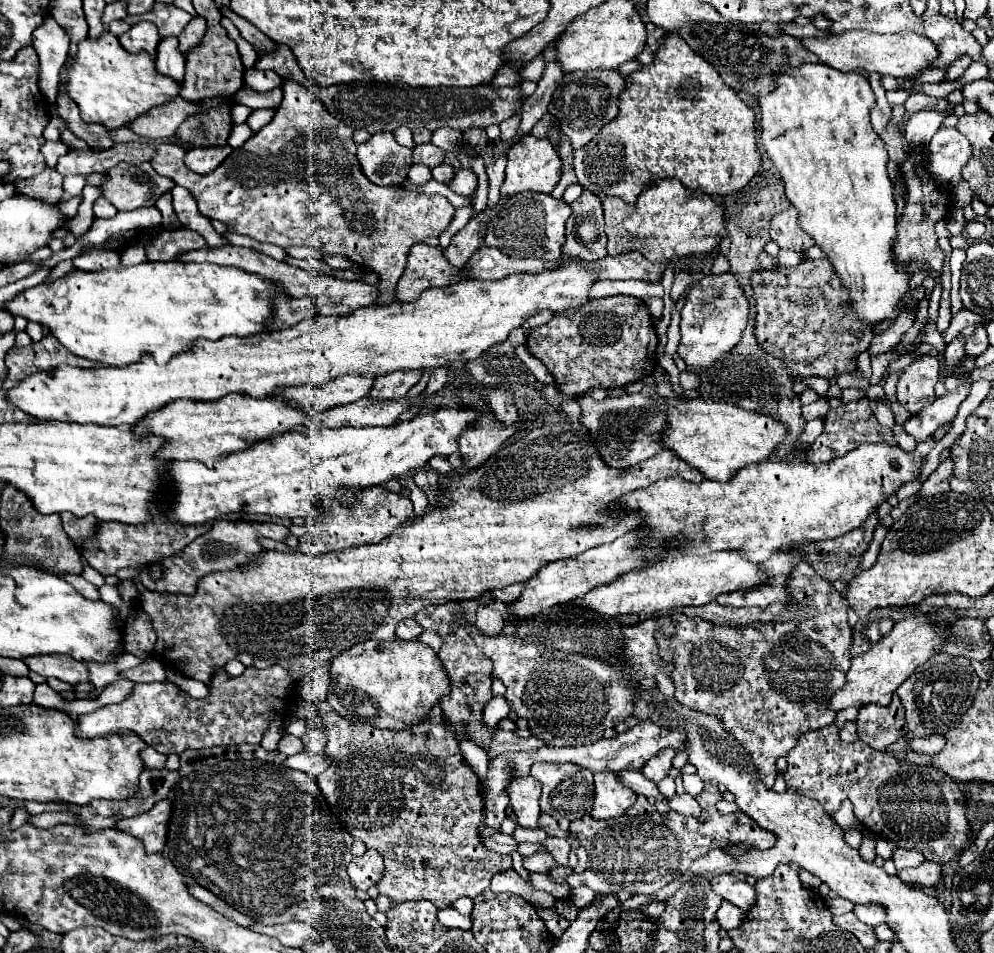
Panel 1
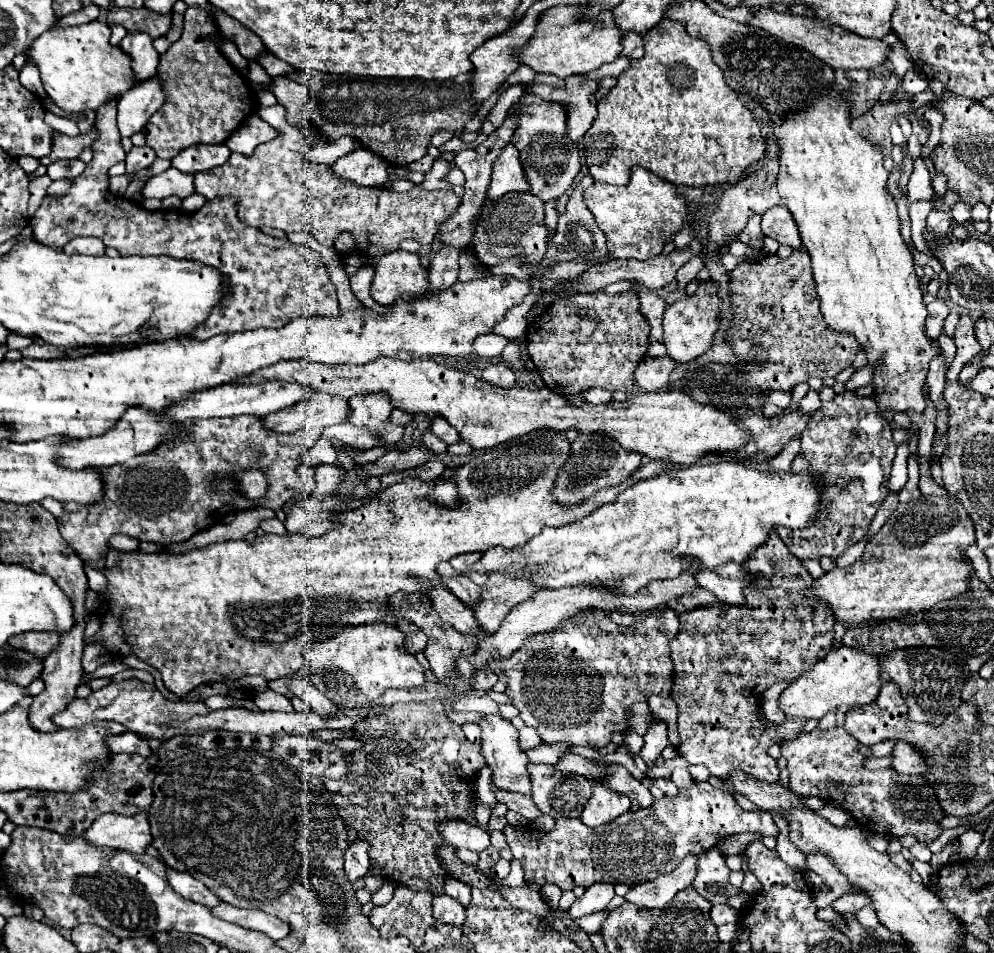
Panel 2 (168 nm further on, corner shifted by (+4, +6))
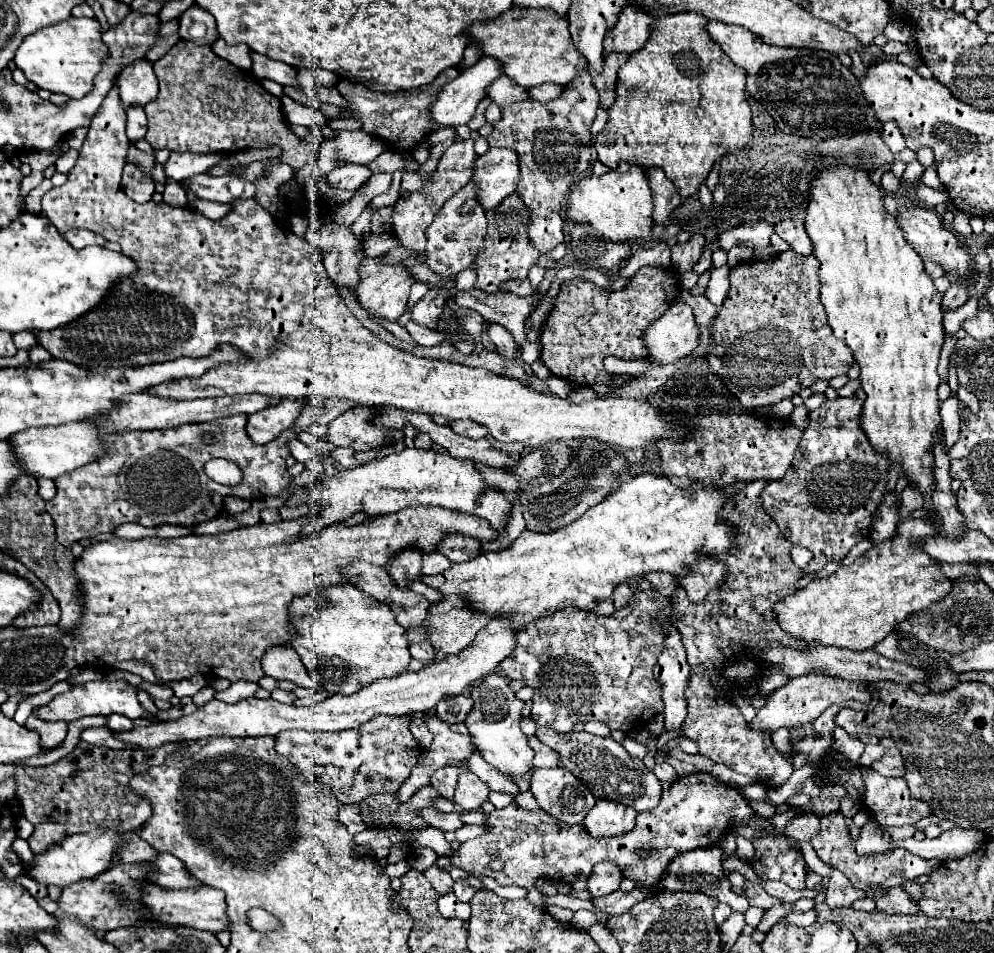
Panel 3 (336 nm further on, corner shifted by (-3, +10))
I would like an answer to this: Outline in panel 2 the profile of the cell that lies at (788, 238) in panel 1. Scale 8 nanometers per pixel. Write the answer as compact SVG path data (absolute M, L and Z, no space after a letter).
M774 206L762 216L762 232L764 236L770 236L778 240L780 244L792 246L792 248L802 248L802 240L798 234L798 226L792 220L792 214L788 212L786 206Z

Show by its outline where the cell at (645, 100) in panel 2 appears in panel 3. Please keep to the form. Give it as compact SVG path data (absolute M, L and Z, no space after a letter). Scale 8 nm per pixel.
M681 12L665 16L651 24L651 36L647 44L629 56L627 64L619 68L615 86L615 104L609 110L605 128L595 136L595 150L599 160L607 168L615 168L619 162L631 162L635 166L661 166L665 176L679 188L679 196L687 198L695 194L701 182L713 168L713 162L727 152L741 150L753 134L751 108L747 104L745 78L747 72L735 66L731 58L711 40L707 32L707 18L695 12Z

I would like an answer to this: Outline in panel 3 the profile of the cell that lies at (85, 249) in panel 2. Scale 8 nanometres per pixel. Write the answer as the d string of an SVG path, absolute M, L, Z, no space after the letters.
M69 230L63 234L63 238L73 246L73 248L85 248L85 246L91 246L91 244L97 244L97 246L103 246L105 244L105 238L95 234L95 232L89 232L89 230Z

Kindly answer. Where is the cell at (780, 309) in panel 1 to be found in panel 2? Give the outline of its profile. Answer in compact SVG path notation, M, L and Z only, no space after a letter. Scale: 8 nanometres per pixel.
M800 248L800 250L794 250L788 258L780 258L780 256L762 256L758 260L744 260L742 264L738 264L732 272L730 272L730 296L732 296L732 310L734 310L734 324L728 332L728 342L732 344L734 348L734 354L740 362L746 362L748 366L744 366L744 382L748 386L752 386L754 390L792 390L796 384L800 382L806 382L808 378L816 376L816 378L830 378L830 376L836 376L838 372L842 372L844 368L852 366L860 346L856 344L856 338L854 336L848 336L848 332L832 332L832 328L828 328L828 324L824 324L824 316L820 316L820 298L816 296L816 282L812 280L812 264L810 264L810 256L808 256L808 250Z

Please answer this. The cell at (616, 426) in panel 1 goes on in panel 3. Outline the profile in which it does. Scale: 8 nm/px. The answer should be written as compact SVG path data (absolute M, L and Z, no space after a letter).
M583 446L579 450L577 460L565 470L565 474L557 476L555 480L549 480L547 484L531 484L527 488L519 488L517 478L503 472L503 470L493 470L489 466L483 466L481 462L475 461L475 466L479 472L483 472L483 478L487 484L497 484L499 488L503 488L505 492L517 494L521 508L523 508L523 518L525 518L525 528L533 530L533 532L555 532L571 522L575 522L577 518L581 518L589 508L597 506L601 500L605 500L611 492L615 492L619 488L619 474L621 468L627 468L627 460L621 458L619 454L613 452L611 446Z

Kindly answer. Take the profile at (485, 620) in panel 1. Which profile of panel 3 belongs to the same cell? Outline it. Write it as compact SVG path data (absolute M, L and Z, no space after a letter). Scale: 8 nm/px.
M441 552L423 554L423 564L421 564L423 574L439 574L439 572L447 570L449 566L451 566L451 562Z

